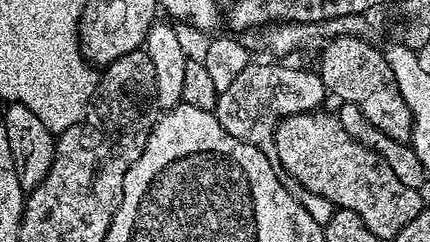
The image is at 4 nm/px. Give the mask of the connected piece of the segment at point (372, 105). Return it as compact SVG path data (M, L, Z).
M337 37L326 41L321 49L323 53L319 56L317 71L328 93L332 97L336 96L336 101L358 106L361 114L365 114L365 118L369 118L369 122L373 122L381 134L389 134L389 138L402 144L408 143L414 129L413 114L398 90L384 53L374 43L361 37Z

